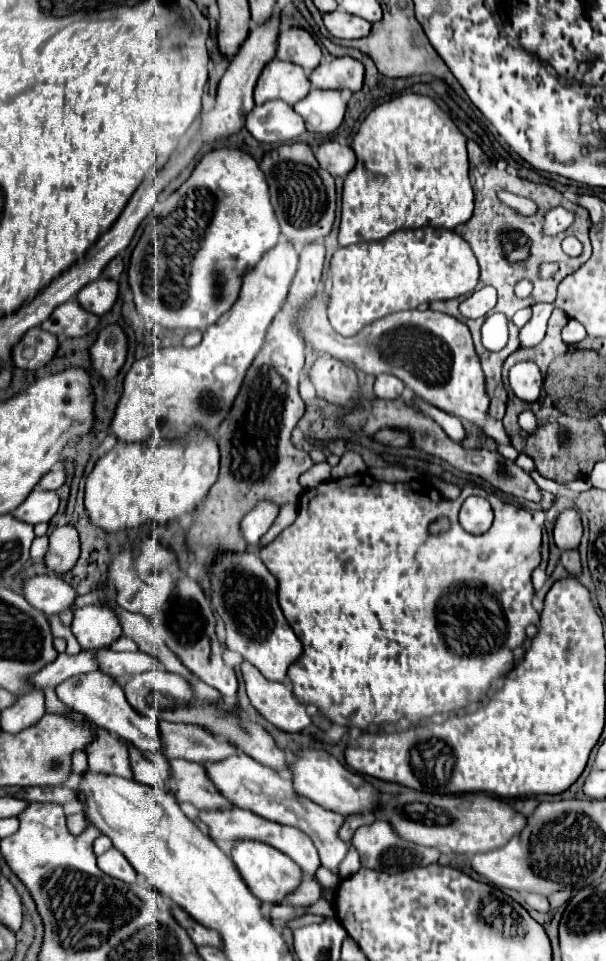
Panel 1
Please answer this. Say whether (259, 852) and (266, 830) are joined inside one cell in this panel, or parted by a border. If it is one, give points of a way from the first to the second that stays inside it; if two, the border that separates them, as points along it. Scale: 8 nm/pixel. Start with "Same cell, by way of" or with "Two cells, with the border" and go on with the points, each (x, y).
Two cells, with the border (229, 846), (237, 840), (253, 839), (262, 841), (262, 843), (267, 843), (288, 855), (290, 859), (293, 859), (303, 869), (303, 872)

